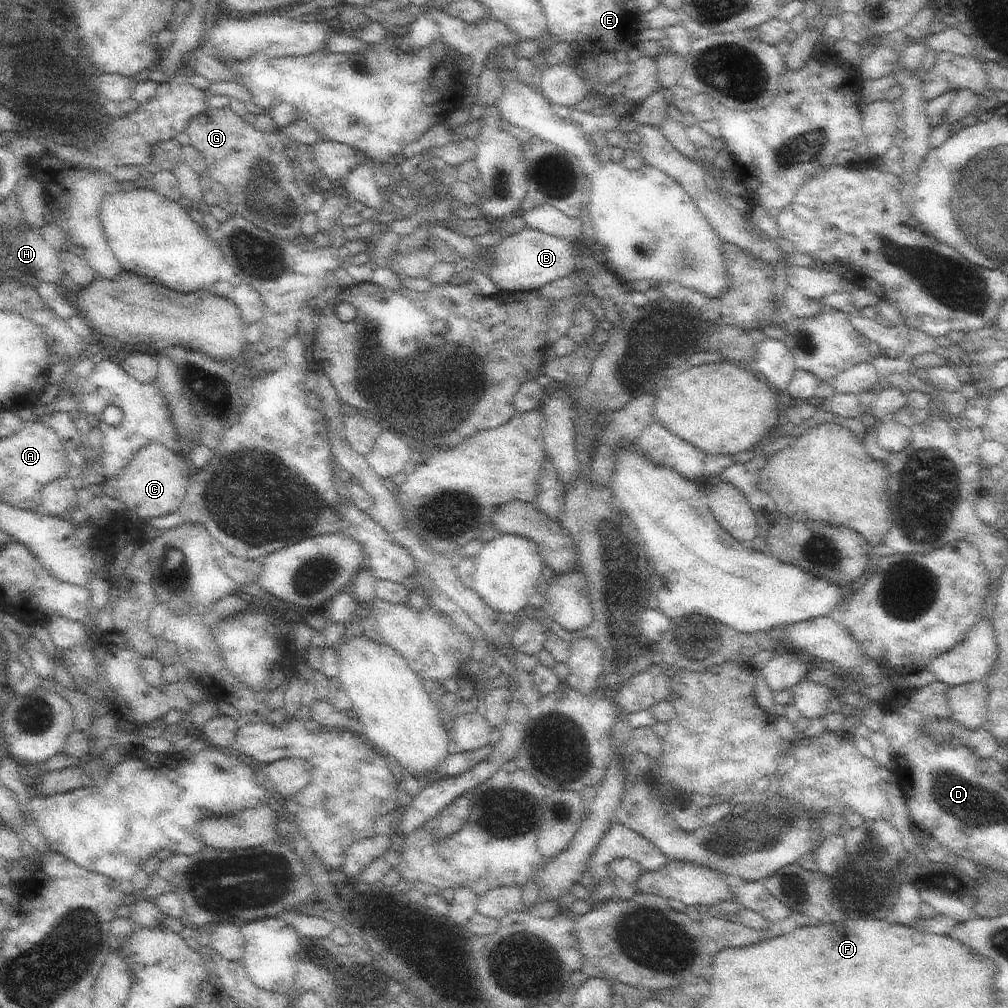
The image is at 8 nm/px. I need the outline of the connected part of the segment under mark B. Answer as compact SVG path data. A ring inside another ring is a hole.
M527 227L504 237L498 246L490 247L484 252L485 261L490 268L488 276L504 292L540 291L547 284L554 284L558 279L568 277L576 271L576 248L578 245L574 242Z

